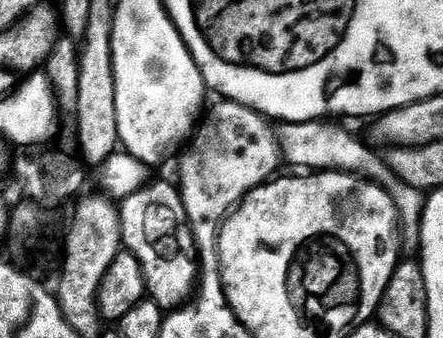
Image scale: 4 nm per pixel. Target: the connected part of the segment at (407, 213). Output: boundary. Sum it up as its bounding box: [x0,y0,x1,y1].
[285,121,425,229]

